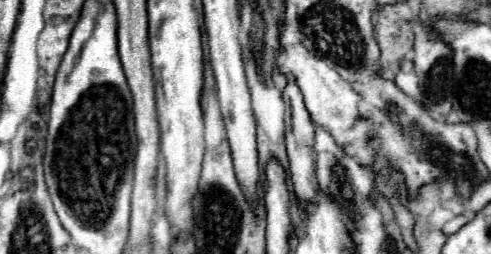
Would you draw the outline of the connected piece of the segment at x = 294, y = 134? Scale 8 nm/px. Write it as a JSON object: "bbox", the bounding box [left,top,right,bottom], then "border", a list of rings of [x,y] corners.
{"bbox":[284,82,316,204],"border":[[[288,82],[284,88],[284,102],[288,104],[290,118],[286,118],[286,146],[290,158],[290,176],[298,202],[306,200],[312,204],[316,190],[310,184],[314,174],[314,154],[312,154],[312,134],[314,124],[304,106],[302,94],[296,82]]]}

